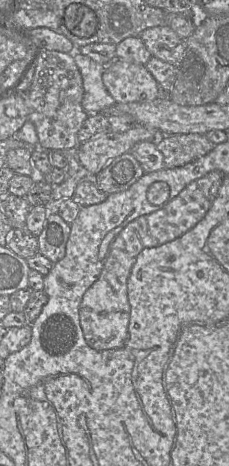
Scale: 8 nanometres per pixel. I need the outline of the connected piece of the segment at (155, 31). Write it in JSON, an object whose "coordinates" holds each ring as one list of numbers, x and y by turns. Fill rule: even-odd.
{"coordinates":[[169,25,145,29,139,35,153,57,178,66,186,53,186,39,180,38]]}

